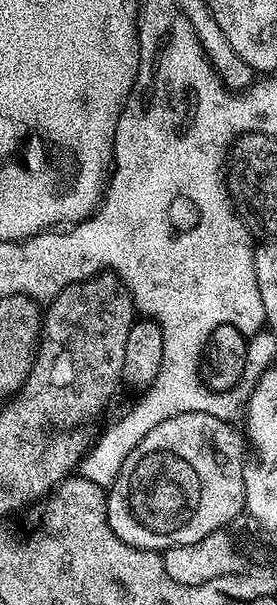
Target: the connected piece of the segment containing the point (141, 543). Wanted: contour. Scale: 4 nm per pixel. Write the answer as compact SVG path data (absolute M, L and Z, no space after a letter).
M177 414L177 418L169 418L165 422L160 422L158 426L153 426L153 430L149 430L149 434L145 434L145 438L141 438L141 442L129 454L129 458L125 458L125 466L121 466L121 470L117 474L117 478L112 482L107 492L107 521L113 530L113 534L117 534L117 538L121 538L121 542L125 542L130 548L141 548L144 552L162 553L166 548L173 546L189 546L193 542L201 542L201 538L205 538L209 534L218 532L228 527L230 520L235 520L244 511L243 502L243 464L239 460L239 440L241 444L241 436L235 433L236 429L232 425L226 424L221 418L213 418L213 414Z

